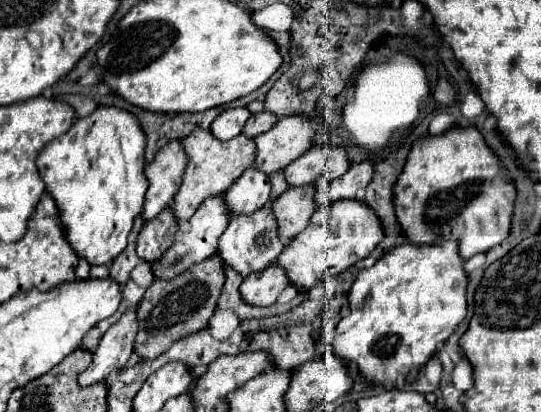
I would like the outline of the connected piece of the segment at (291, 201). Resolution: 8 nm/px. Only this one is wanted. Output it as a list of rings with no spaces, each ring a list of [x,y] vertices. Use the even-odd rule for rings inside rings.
[[[315,185],[289,187],[281,197],[277,197],[271,205],[271,213],[277,221],[277,235],[285,239],[293,239],[307,225],[309,217],[315,213]]]

